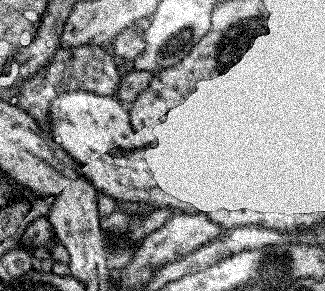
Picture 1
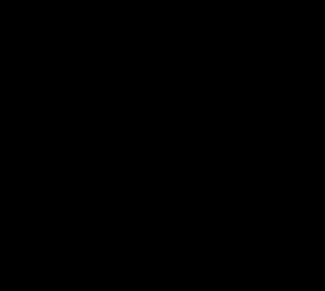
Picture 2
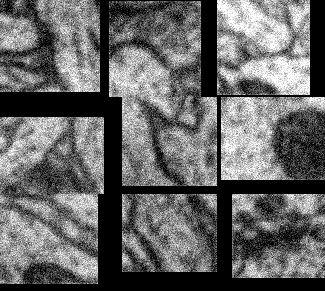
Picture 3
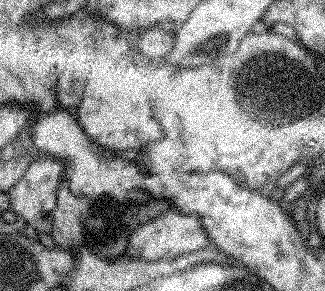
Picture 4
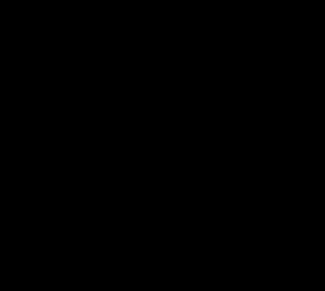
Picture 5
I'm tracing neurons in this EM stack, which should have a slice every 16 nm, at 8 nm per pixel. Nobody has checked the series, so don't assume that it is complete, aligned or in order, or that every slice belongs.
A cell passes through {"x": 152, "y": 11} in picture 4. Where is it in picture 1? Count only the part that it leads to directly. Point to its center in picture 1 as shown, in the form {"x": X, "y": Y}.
{"x": 97, "y": 23}

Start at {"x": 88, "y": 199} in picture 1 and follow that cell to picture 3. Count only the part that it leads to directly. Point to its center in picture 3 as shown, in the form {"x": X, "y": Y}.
{"x": 38, "y": 132}

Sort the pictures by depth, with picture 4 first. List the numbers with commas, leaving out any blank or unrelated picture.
4, 3, 1

